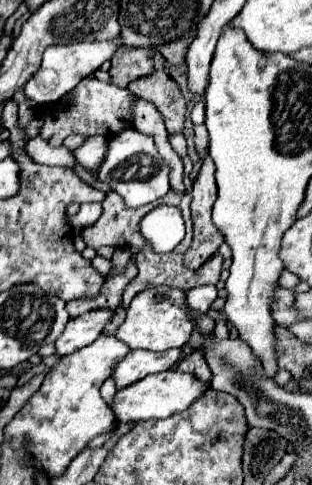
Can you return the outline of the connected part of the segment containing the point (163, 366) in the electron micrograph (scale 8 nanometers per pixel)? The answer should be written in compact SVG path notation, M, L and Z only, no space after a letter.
M168 349L162 353L154 351L130 351L112 371L116 389L124 389L146 375L168 371L180 359L180 349Z

